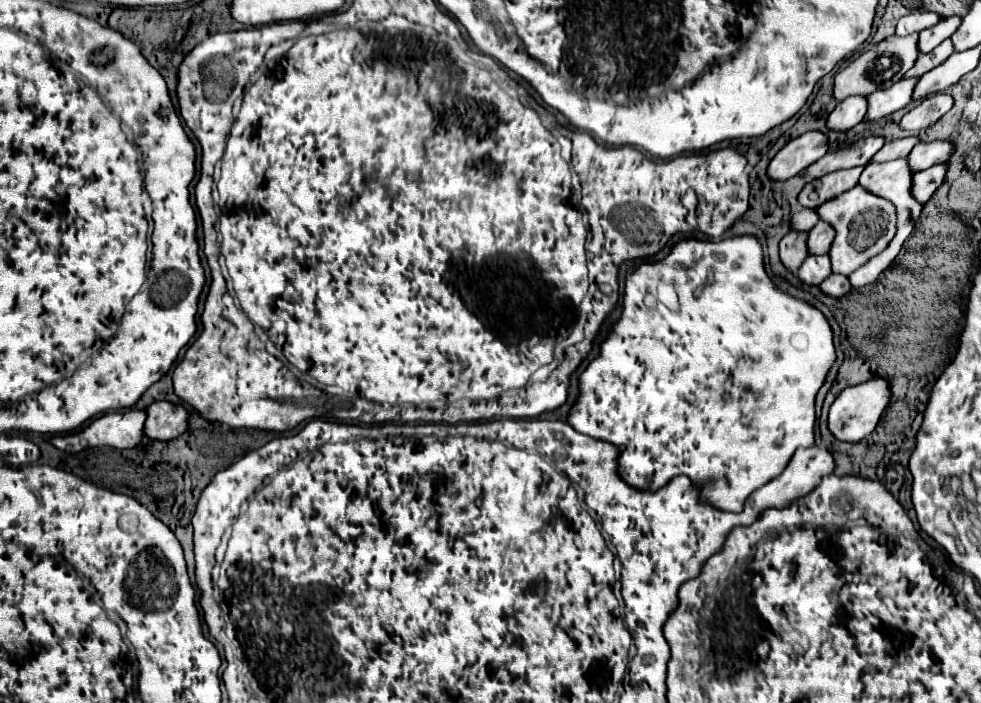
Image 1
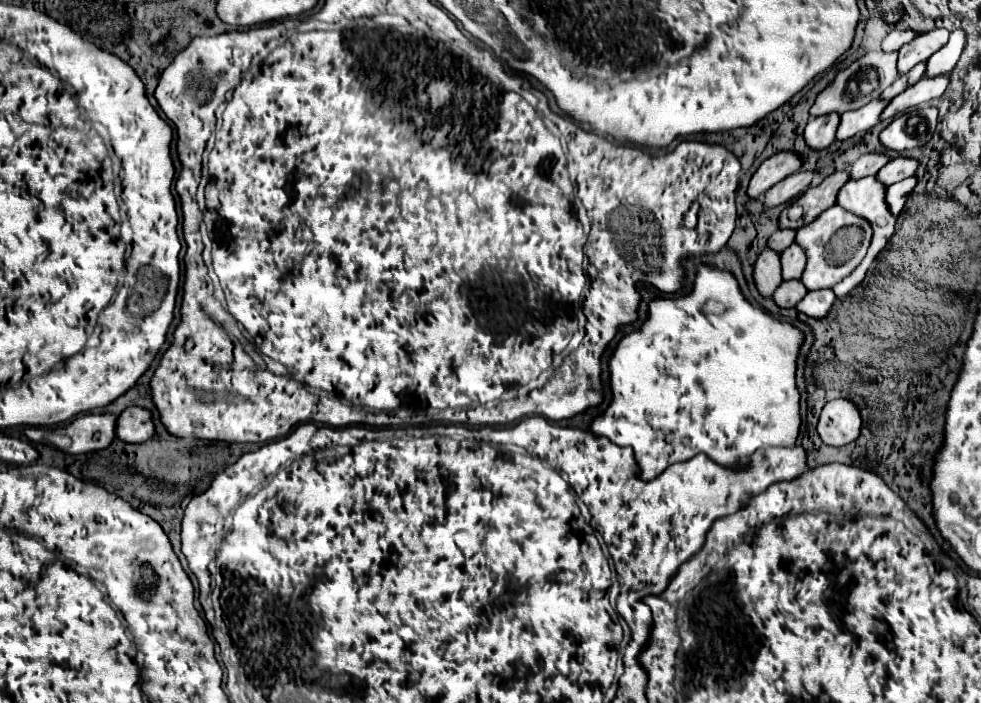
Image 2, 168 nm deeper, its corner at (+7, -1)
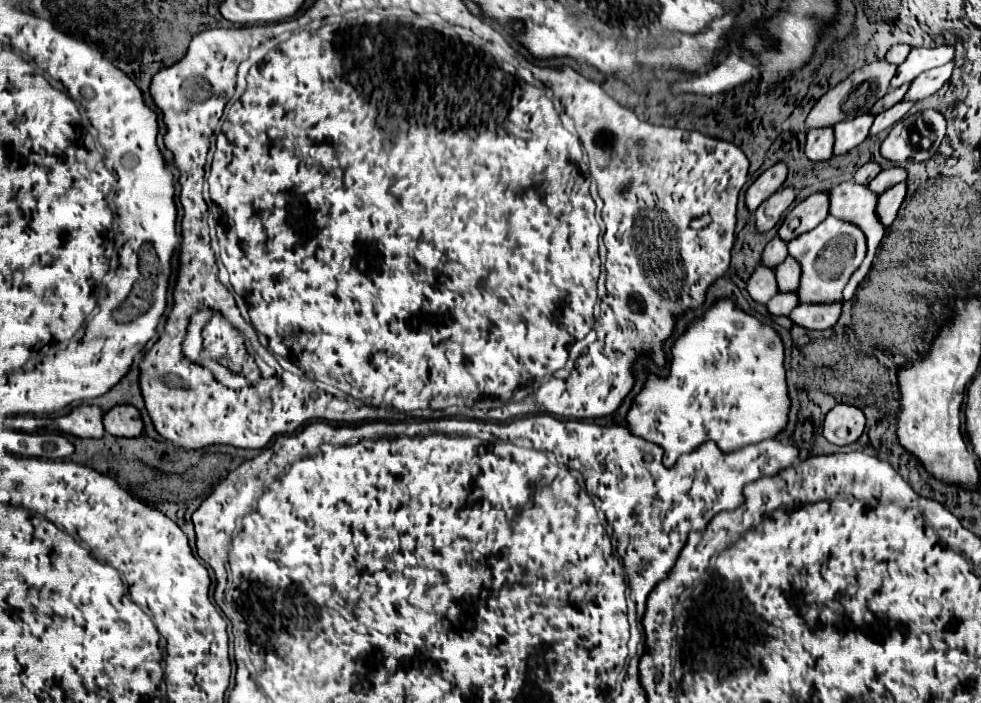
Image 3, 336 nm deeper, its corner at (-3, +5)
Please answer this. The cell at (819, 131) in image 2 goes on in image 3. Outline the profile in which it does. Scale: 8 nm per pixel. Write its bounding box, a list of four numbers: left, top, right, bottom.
[804,126,834,162]

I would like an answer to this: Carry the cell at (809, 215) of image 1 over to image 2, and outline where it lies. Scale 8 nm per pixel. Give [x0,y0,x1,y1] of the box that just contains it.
[768,230,796,252]

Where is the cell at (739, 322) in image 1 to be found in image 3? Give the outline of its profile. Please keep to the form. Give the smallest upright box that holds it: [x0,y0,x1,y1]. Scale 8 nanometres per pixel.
[626,298,790,468]

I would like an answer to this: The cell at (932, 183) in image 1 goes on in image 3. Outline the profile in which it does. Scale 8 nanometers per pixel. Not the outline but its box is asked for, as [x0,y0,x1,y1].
[876,182,906,226]

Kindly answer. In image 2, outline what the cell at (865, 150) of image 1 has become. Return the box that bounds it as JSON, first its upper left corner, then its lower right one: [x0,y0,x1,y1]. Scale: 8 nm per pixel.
[764,172,814,208]

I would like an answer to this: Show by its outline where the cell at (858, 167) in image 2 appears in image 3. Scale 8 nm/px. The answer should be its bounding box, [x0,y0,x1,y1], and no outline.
[854,162,882,184]

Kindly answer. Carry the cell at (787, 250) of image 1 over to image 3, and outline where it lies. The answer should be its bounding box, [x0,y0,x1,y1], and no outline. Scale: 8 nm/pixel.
[748,266,778,304]

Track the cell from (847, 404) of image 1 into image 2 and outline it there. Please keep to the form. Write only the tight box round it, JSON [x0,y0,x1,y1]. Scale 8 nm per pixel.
[818,400,860,446]

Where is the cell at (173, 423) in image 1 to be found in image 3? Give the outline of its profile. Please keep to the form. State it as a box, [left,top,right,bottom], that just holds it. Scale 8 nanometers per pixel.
[104,404,144,438]

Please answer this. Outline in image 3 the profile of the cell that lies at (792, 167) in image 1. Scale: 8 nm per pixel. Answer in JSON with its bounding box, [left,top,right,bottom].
[746,162,788,210]

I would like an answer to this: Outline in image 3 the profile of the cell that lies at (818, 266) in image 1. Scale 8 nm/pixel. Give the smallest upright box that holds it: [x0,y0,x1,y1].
[768,292,798,316]

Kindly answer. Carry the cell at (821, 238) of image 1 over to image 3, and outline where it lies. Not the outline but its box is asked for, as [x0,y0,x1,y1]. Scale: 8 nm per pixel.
[776,256,800,290]

